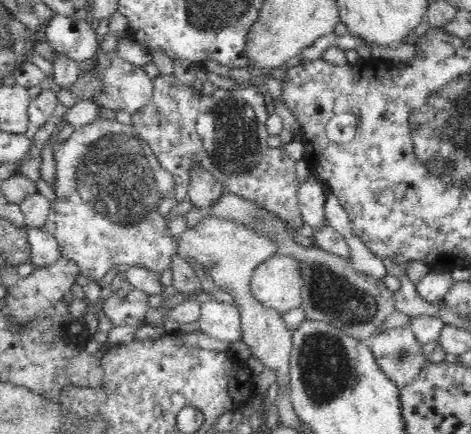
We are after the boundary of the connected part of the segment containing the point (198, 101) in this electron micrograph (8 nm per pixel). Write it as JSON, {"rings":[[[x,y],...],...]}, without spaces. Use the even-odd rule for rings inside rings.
{"rings":[[[173,74],[157,76],[154,83],[153,98],[145,107],[132,114],[132,126],[135,127],[140,139],[144,139],[150,146],[161,167],[173,176],[175,203],[178,201],[181,203],[187,199],[191,170],[199,168],[199,170],[213,174],[215,179],[221,182],[225,191],[263,206],[263,210],[271,212],[275,217],[281,219],[281,222],[295,229],[303,225],[301,210],[297,205],[299,183],[295,169],[296,161],[287,155],[283,146],[273,149],[267,145],[267,137],[270,133],[266,128],[266,120],[271,107],[266,93],[258,83],[245,87],[245,89],[233,89],[233,91],[216,89],[211,96],[201,93],[199,83],[183,85]]]}

